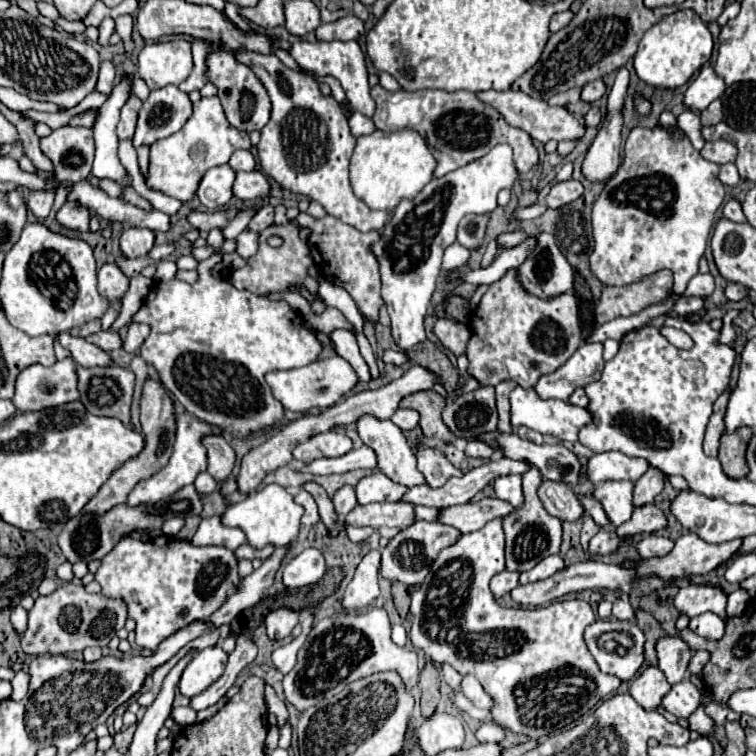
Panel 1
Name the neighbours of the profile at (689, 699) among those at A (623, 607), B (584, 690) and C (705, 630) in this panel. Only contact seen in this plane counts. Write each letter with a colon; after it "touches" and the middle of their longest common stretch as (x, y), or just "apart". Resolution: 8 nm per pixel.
A: apart
B: apart
C: apart

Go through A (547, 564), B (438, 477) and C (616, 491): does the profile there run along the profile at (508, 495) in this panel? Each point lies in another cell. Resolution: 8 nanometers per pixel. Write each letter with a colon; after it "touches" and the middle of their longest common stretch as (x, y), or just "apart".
A: apart
B: apart
C: apart

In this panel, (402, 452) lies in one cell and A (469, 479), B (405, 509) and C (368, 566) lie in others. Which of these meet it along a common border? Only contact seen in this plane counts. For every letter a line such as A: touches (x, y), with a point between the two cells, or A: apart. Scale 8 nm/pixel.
A: touches (416, 484)
B: apart
C: apart

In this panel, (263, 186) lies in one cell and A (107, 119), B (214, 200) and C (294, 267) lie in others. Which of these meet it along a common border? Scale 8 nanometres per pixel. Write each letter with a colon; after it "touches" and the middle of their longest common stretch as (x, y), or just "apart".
A: apart
B: touches (232, 184)
C: apart

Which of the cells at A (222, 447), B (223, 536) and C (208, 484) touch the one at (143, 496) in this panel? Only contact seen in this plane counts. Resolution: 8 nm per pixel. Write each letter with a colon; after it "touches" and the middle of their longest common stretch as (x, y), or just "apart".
A: touches (204, 447)
B: apart
C: touches (197, 475)

